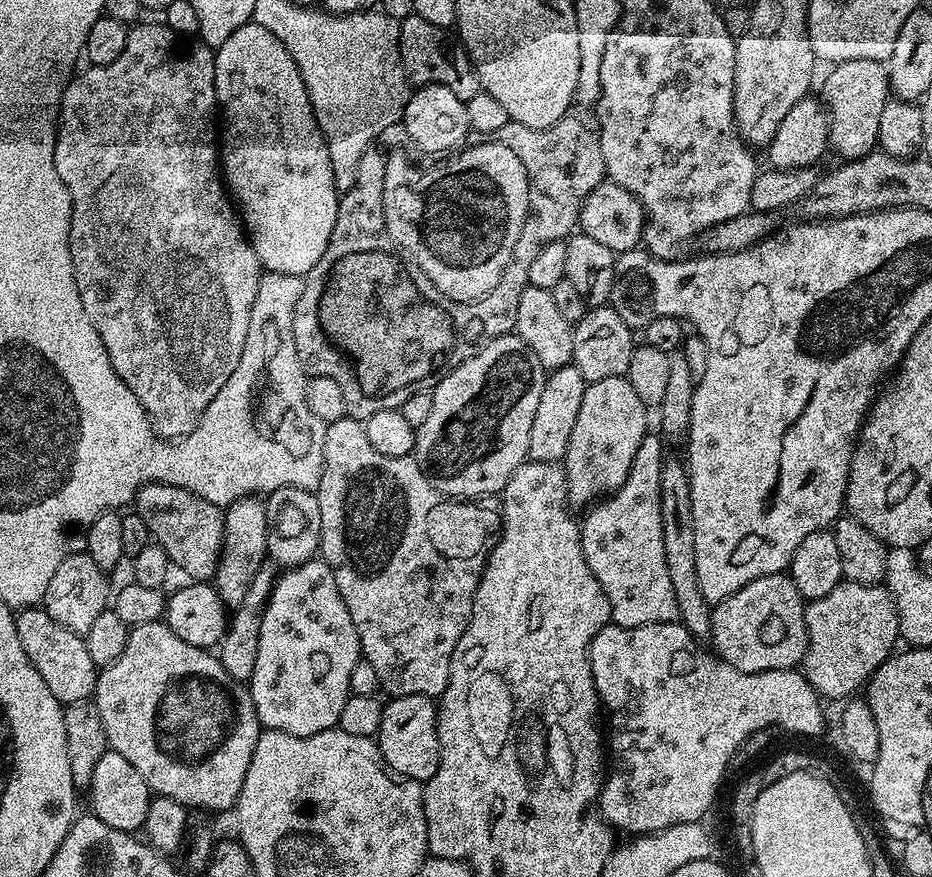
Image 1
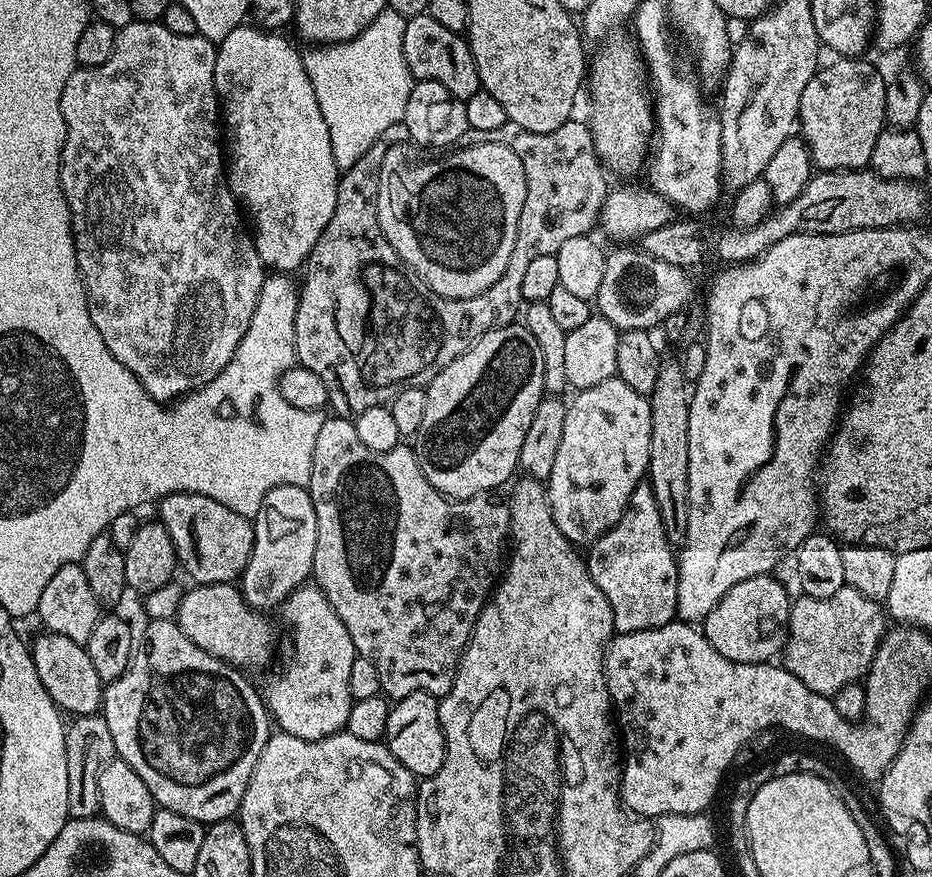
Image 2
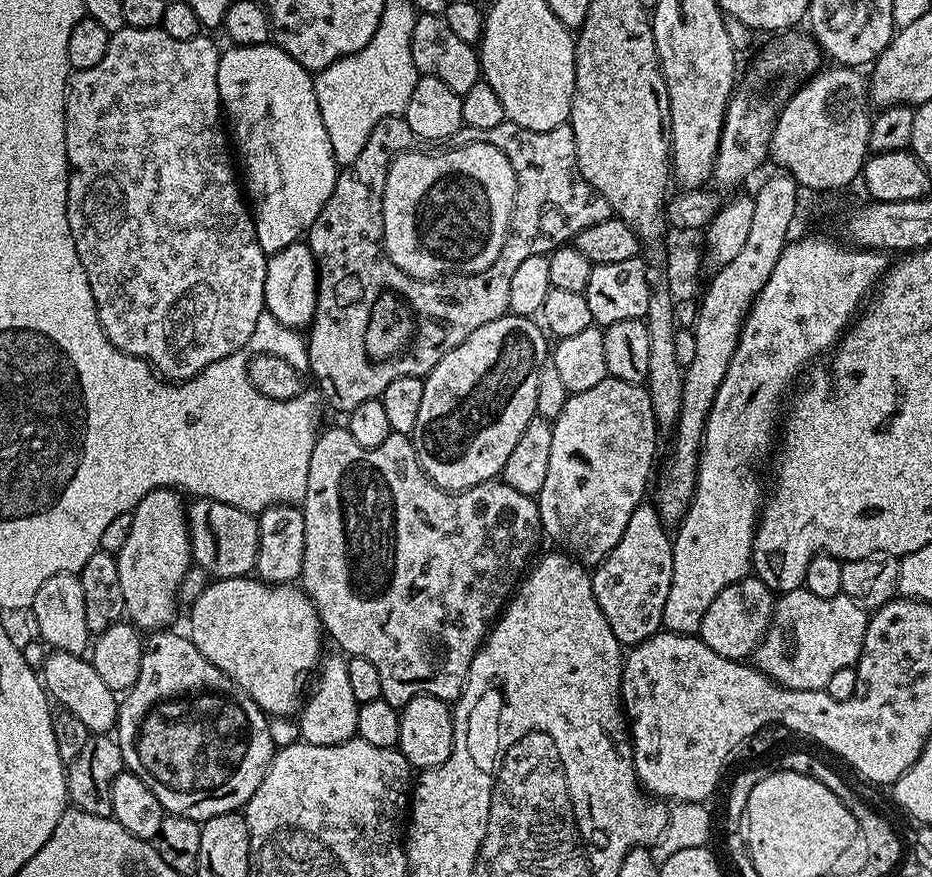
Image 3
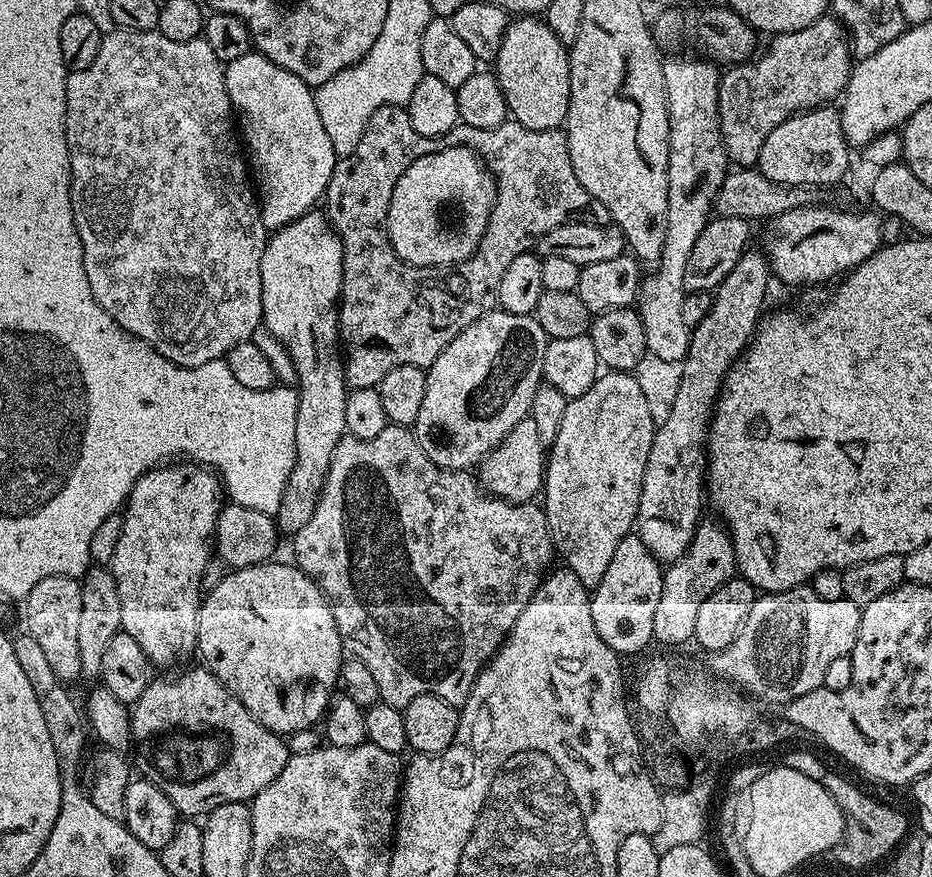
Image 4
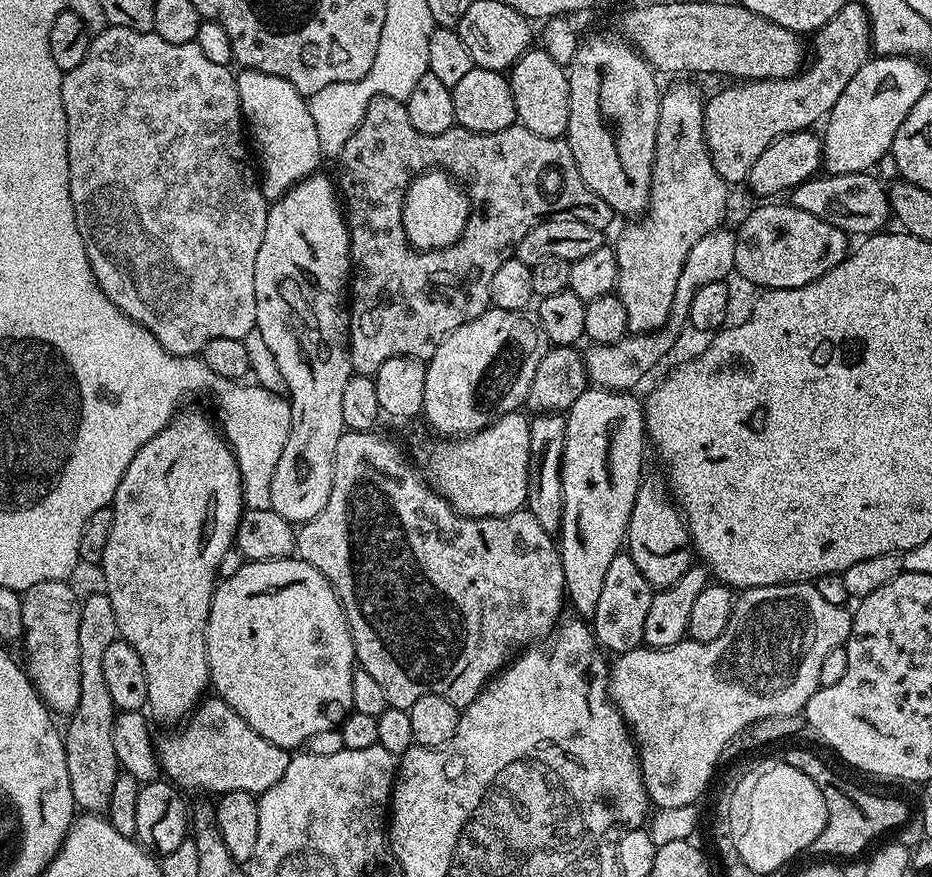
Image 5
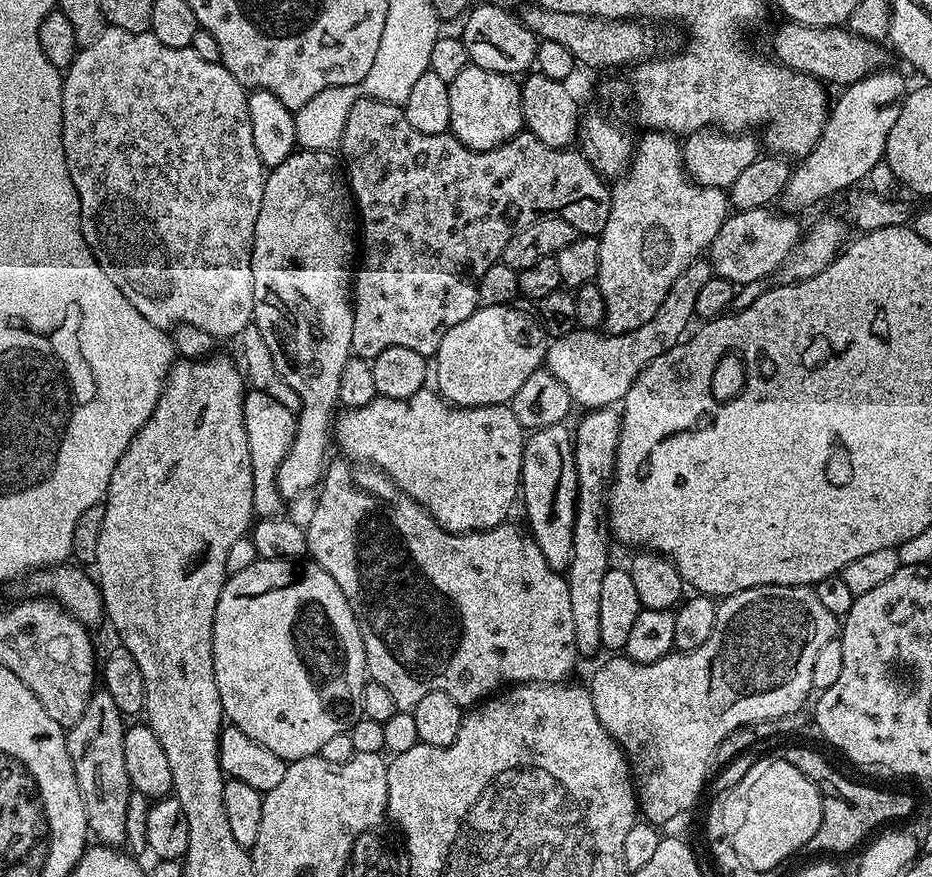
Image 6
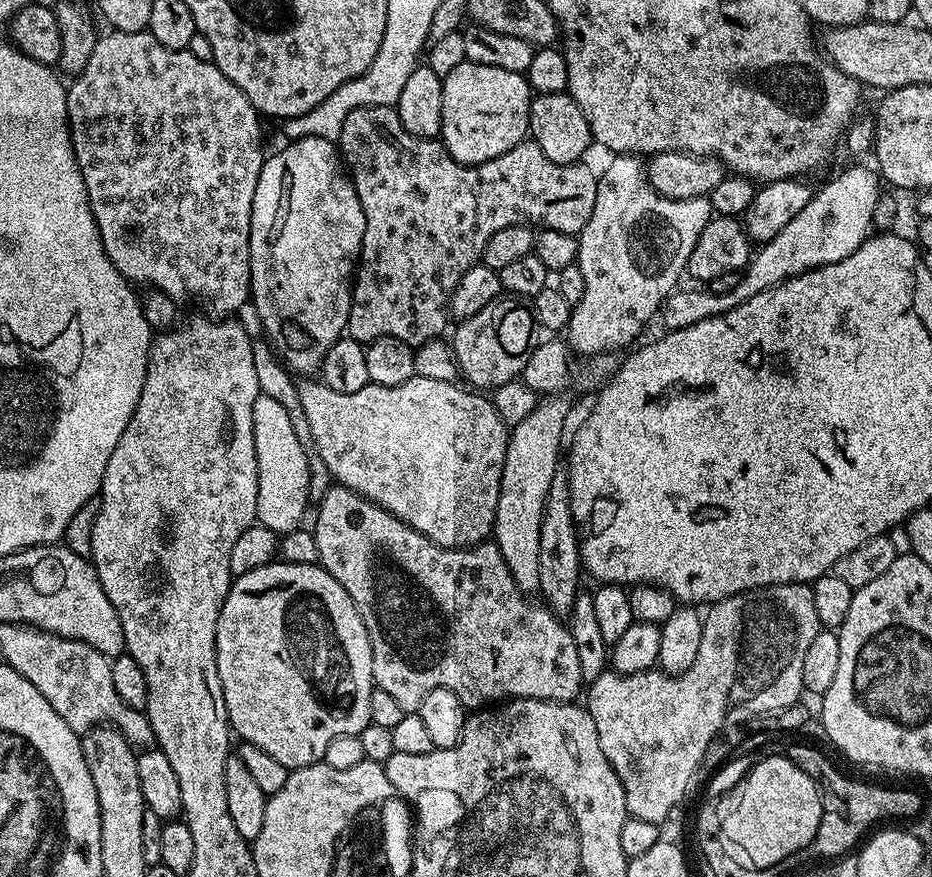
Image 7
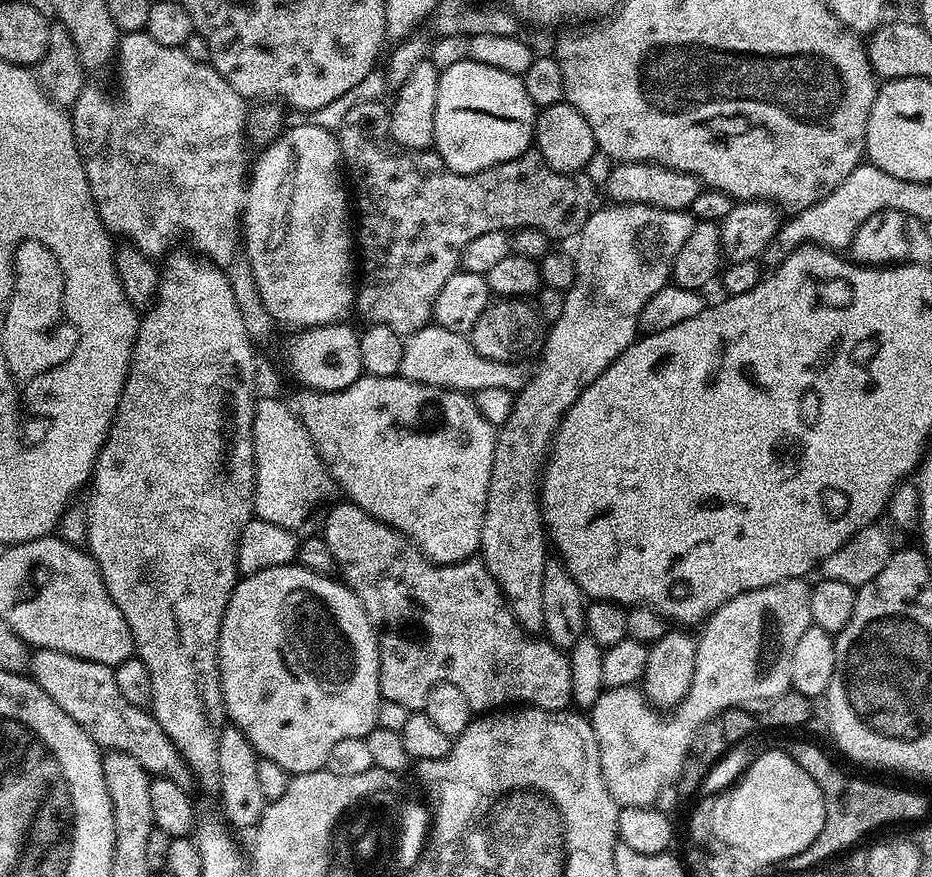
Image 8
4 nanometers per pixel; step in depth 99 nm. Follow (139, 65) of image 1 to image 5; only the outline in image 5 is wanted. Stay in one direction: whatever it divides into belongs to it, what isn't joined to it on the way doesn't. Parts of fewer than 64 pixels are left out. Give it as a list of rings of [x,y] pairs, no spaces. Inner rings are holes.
[[[103,28],[91,37],[86,58],[79,66],[64,73],[62,78],[62,106],[68,123],[68,181],[70,198],[74,202],[74,214],[82,242],[86,246],[88,261],[94,278],[118,306],[134,322],[138,322],[175,356],[195,356],[203,353],[206,342],[214,338],[244,340],[253,335],[256,326],[256,303],[254,302],[254,262],[258,262],[258,249],[262,246],[262,234],[266,234],[266,218],[270,201],[260,189],[258,172],[247,164],[250,148],[246,143],[246,125],[240,114],[238,86],[233,69],[217,66],[202,54],[194,42],[175,44],[158,38],[156,32],[139,32],[125,28]]]

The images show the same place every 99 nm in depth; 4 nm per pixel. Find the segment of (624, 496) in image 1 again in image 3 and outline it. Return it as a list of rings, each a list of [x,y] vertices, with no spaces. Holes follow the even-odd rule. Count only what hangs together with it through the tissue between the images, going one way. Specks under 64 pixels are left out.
[[[642,502],[630,514],[630,522],[626,526],[626,534],[622,534],[618,546],[610,550],[610,554],[602,563],[595,565],[591,573],[594,598],[606,614],[606,622],[610,622],[610,630],[614,630],[614,638],[622,646],[641,644],[646,638],[661,631],[664,619],[662,610],[666,610],[666,597],[670,595],[670,582],[674,574],[674,558],[672,557],[672,540],[666,533],[666,526],[660,519],[659,513],[651,503]]]

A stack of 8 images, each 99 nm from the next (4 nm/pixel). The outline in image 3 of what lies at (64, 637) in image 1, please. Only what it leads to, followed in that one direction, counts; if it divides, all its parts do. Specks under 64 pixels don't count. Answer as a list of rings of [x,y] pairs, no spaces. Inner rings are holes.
[[[49,651],[44,657],[42,669],[42,683],[44,691],[63,711],[69,712],[82,726],[86,726],[89,733],[108,734],[115,729],[116,719],[120,713],[117,693],[102,682],[98,670],[94,670],[91,659],[75,656],[69,652]]]

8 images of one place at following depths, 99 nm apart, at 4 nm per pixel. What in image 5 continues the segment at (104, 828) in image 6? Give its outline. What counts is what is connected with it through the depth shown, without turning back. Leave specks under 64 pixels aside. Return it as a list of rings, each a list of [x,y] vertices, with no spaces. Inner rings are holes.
[[[97,590],[93,596],[84,596],[80,606],[78,622],[78,666],[80,677],[80,697],[78,706],[67,717],[68,729],[63,729],[66,770],[70,774],[70,790],[77,809],[88,814],[107,813],[110,806],[110,790],[122,771],[118,754],[114,754],[114,718],[117,709],[106,687],[106,677],[102,662],[110,642],[118,638],[114,606],[103,591]]]

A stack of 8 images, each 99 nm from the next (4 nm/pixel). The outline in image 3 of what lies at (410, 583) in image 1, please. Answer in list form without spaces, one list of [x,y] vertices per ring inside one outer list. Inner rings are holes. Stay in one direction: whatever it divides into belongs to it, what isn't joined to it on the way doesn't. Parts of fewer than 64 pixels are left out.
[[[347,427],[328,428],[319,433],[310,454],[310,474],[306,478],[306,494],[302,501],[306,542],[298,580],[308,593],[320,619],[320,627],[337,644],[341,653],[366,658],[378,670],[382,682],[382,698],[402,706],[415,696],[437,696],[439,700],[455,702],[464,690],[470,662],[496,623],[505,604],[512,599],[530,561],[537,555],[536,547],[542,541],[540,505],[533,497],[514,490],[503,479],[487,480],[465,492],[445,492],[425,473],[418,462],[411,439],[400,432],[391,432],[382,446],[358,446]]]

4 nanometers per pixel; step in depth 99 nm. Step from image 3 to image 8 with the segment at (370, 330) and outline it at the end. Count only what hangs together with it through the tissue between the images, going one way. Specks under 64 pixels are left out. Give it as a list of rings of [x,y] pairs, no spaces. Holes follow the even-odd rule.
[[[366,102],[362,106],[354,106],[354,110],[350,110],[350,114],[346,114],[346,118],[340,123],[338,129],[338,139],[340,141],[340,158],[343,167],[346,169],[347,179],[350,181],[350,192],[354,197],[354,212],[360,215],[360,224],[358,220],[358,264],[364,267],[364,273],[359,273],[358,287],[356,290],[356,302],[354,305],[357,313],[361,312],[365,316],[368,324],[381,324],[382,326],[390,326],[390,330],[394,330],[399,336],[405,338],[412,336],[418,330],[427,328],[432,320],[432,307],[438,298],[438,294],[442,290],[442,286],[446,286],[446,278],[453,276],[460,268],[460,255],[466,246],[470,246],[470,242],[474,242],[474,238],[478,238],[482,234],[490,234],[490,230],[515,230],[517,228],[533,228],[534,230],[542,230],[548,237],[556,238],[556,236],[572,236],[575,237],[582,230],[584,223],[588,221],[588,216],[594,211],[594,205],[597,203],[596,192],[598,196],[598,188],[592,185],[592,180],[588,177],[587,171],[583,172],[556,172],[549,164],[544,161],[542,154],[535,150],[524,152],[518,158],[514,158],[510,162],[502,162],[498,166],[490,166],[481,172],[474,174],[458,174],[451,172],[446,166],[446,162],[442,162],[442,158],[434,150],[425,150],[422,152],[410,152],[407,150],[397,150],[395,147],[387,148],[386,145],[380,144],[380,115],[385,115],[386,108],[380,102]]]

